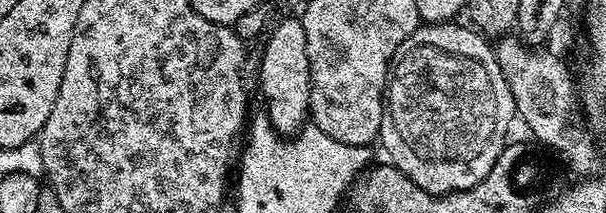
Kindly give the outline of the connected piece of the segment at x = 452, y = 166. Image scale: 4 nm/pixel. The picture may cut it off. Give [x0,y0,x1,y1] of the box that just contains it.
[378,21,517,195]

